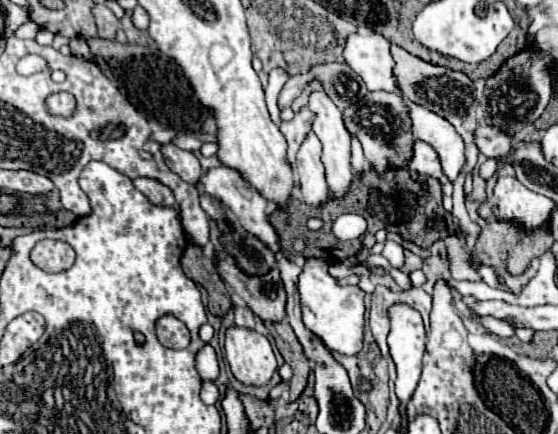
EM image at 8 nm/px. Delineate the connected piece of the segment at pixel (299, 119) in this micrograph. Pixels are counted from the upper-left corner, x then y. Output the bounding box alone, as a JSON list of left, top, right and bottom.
[281,106,311,170]

